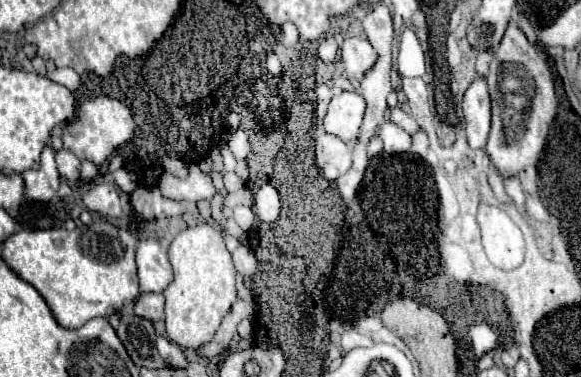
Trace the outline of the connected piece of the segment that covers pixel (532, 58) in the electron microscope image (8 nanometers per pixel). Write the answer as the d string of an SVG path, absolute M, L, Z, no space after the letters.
M509 22L505 30L505 36L491 62L487 82L493 106L493 122L485 150L499 168L501 176L515 176L527 166L537 164L557 110L554 76L547 56L525 38L523 30L515 22Z

